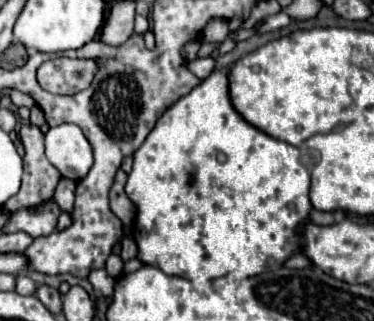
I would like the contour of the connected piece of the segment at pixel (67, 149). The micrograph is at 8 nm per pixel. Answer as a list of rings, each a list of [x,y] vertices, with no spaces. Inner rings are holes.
[[[72,123],[50,127],[46,133],[46,159],[62,173],[62,177],[72,181],[86,177],[94,163],[88,139],[82,129]]]

